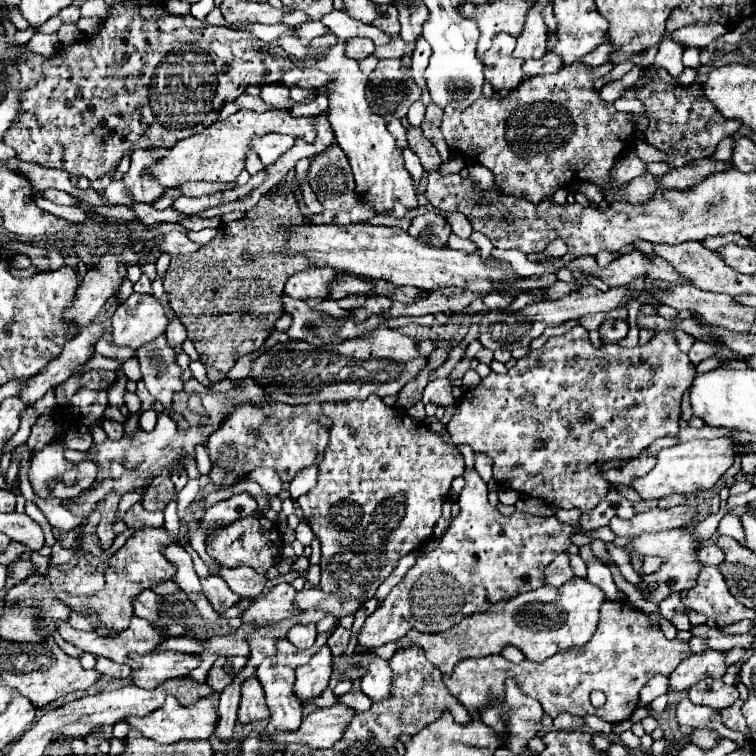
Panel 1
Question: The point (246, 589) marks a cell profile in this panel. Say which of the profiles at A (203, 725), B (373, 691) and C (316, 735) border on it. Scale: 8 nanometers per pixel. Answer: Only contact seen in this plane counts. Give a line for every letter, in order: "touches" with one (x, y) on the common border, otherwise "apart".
A: apart
B: apart
C: apart

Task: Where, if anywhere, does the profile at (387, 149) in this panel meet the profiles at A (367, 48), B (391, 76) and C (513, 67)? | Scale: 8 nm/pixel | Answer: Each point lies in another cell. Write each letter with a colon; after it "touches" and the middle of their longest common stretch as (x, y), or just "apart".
A: touches (348, 55)
B: touches (369, 104)
C: apart

